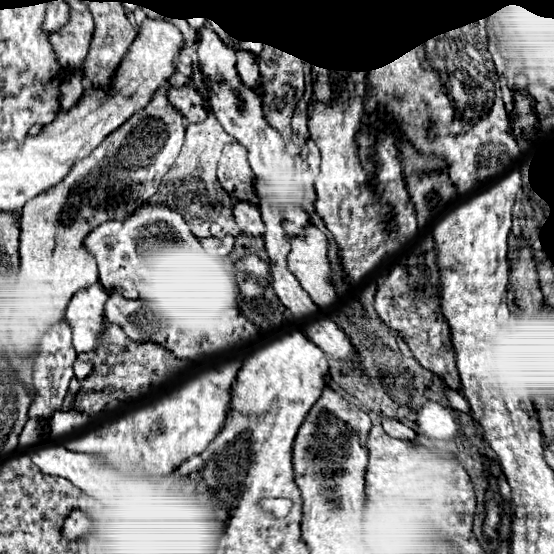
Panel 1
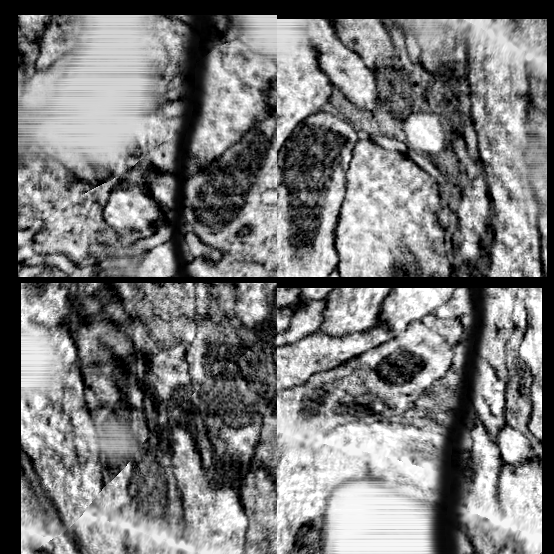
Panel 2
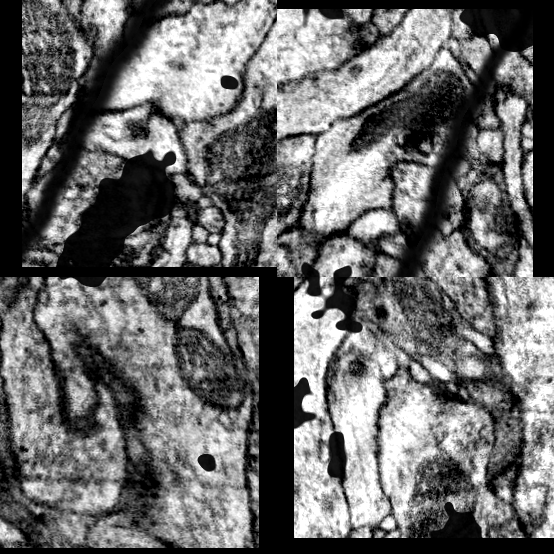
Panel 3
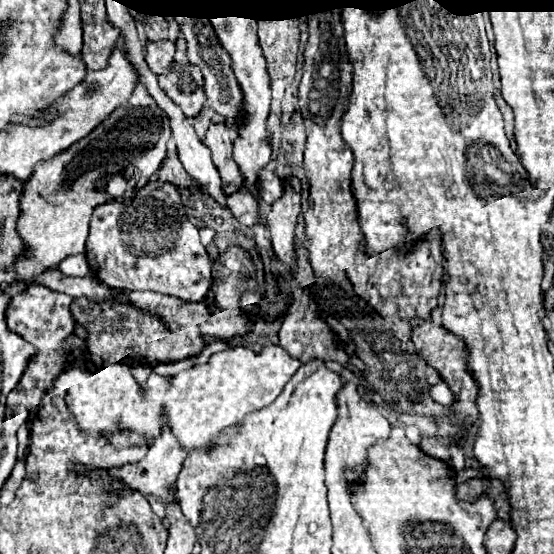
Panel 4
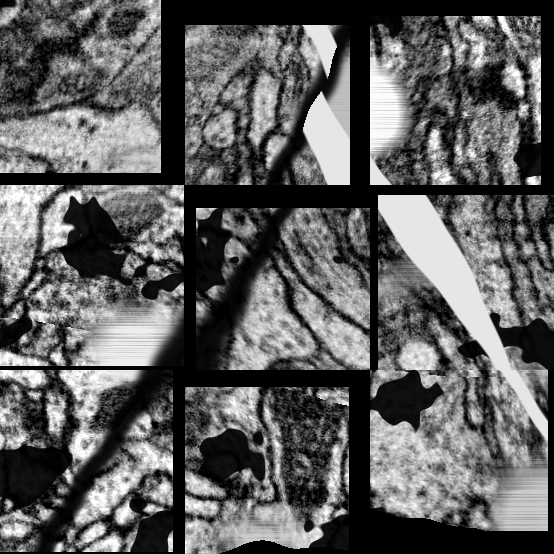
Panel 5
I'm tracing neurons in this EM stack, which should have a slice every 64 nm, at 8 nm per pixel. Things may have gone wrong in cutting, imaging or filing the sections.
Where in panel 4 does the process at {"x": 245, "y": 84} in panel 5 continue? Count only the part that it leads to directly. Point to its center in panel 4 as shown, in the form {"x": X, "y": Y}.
{"x": 220, "y": 138}

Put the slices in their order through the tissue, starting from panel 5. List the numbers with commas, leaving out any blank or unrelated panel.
5, 2, 1, 3, 4

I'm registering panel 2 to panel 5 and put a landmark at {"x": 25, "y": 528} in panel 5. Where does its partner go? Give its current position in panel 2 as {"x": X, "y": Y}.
{"x": 48, "y": 268}

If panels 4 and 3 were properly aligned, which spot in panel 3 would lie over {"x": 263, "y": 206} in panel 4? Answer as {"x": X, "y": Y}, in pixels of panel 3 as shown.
{"x": 515, "y": 148}

